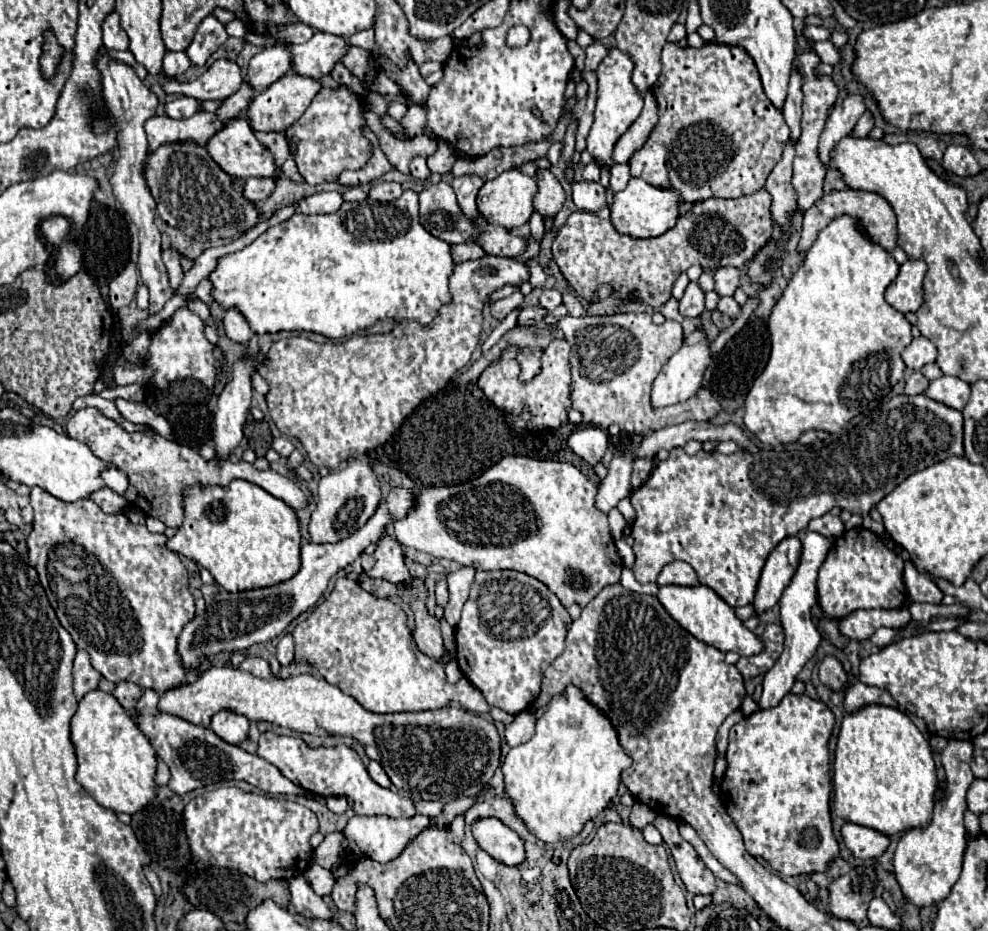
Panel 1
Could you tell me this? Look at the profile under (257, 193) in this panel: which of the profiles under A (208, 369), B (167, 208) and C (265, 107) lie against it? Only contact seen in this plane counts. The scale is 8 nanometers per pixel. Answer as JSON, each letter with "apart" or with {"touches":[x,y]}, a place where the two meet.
{"A":"apart","B":{"touches":[248,199]},"C":"apart"}

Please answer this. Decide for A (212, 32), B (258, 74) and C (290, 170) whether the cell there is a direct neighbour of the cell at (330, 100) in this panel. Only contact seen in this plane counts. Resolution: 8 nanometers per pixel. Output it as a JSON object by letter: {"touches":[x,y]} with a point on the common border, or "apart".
{"A":"apart","B":"apart","C":{"touches":[297,167]}}

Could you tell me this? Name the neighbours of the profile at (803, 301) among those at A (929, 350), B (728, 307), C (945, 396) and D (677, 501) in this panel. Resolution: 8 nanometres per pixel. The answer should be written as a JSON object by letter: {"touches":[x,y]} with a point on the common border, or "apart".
{"A":{"touches":[901,352]},"B":"apart","C":"apart","D":{"touches":[879,406]}}

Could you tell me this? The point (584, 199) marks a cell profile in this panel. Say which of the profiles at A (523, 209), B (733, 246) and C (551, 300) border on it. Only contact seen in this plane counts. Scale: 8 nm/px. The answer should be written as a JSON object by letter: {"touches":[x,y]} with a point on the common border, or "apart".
{"A":"apart","B":{"touches":[586,211]},"C":"apart"}

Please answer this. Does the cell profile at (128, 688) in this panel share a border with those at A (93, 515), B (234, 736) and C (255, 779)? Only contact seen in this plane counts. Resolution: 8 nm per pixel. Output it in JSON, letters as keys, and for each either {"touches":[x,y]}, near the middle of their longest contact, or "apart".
{"A":{"touches":[130,681]},"B":"apart","C":{"touches":[137,702]}}

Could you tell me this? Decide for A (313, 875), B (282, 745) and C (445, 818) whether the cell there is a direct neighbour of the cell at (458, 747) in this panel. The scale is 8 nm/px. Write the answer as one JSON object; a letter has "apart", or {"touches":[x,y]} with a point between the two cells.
{"A":"apart","B":{"touches":[407,794]},"C":{"touches":[460,798]}}

